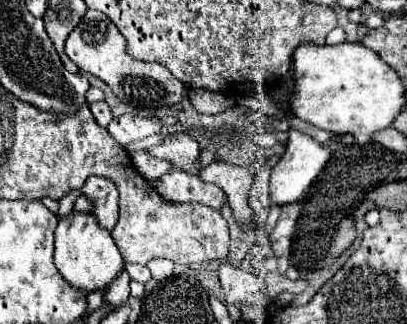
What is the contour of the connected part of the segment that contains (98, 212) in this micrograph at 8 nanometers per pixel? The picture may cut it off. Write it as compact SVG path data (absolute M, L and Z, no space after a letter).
M100 176L88 178L88 182L82 186L82 196L86 196L92 202L92 214L104 226L108 232L118 222L118 190L112 182Z

